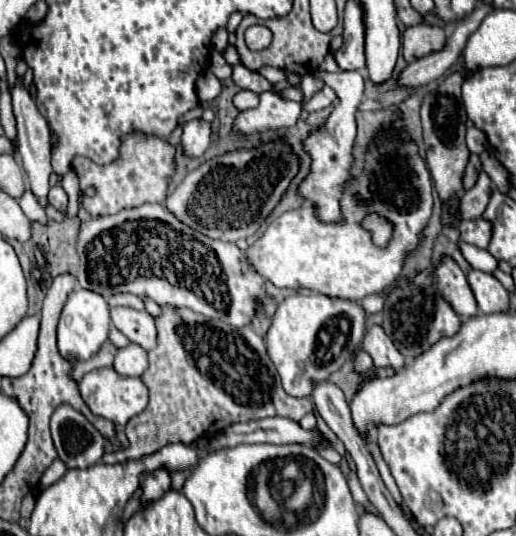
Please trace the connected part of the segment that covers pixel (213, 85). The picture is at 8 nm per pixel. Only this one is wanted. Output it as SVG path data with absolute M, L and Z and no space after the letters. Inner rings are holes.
M204 72L196 80L195 88L200 101L212 101L220 94L222 84L220 84L220 80L212 72Z

